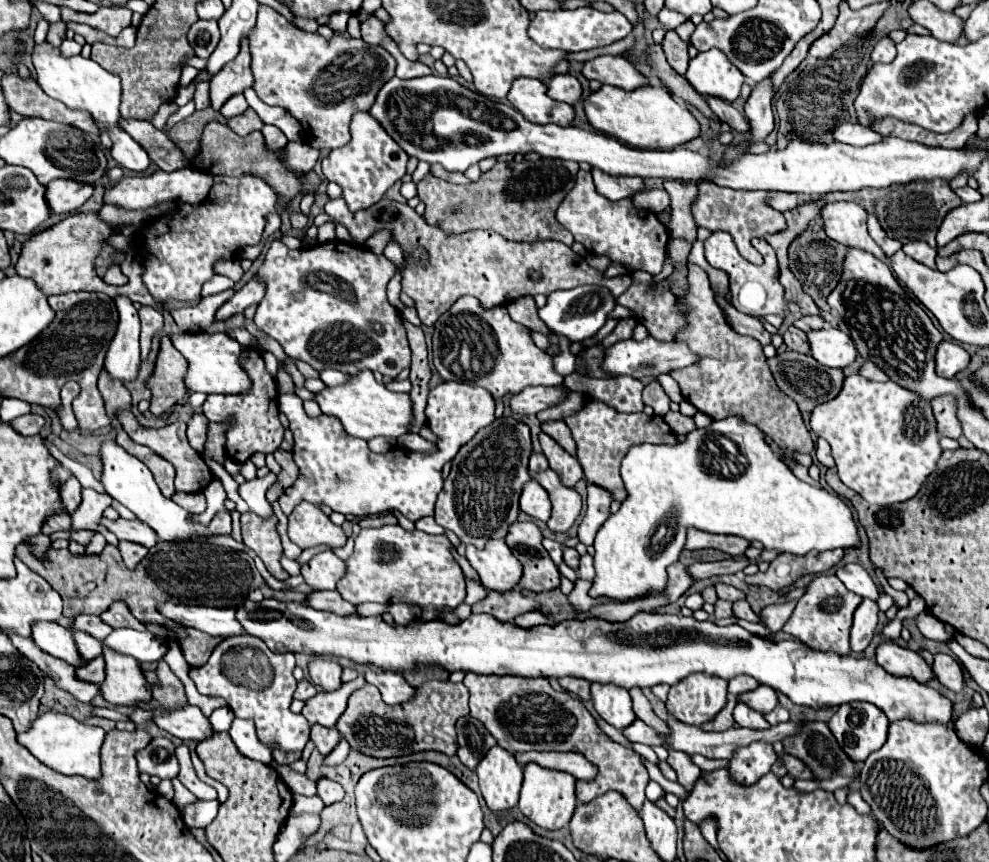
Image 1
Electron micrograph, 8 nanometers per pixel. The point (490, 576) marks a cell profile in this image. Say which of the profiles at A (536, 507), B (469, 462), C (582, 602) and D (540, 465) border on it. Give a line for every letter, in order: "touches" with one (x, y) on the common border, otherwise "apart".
A: apart
B: touches (485, 544)
C: apart
D: apart

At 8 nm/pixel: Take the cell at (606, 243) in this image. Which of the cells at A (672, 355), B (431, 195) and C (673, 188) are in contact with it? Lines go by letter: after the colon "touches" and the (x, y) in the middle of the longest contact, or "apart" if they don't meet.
A: apart
B: touches (561, 203)
C: touches (667, 231)

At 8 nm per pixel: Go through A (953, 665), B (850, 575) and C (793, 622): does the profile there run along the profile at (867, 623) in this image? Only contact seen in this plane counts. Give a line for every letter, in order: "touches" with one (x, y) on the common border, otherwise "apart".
A: apart
B: touches (868, 598)
C: touches (852, 623)

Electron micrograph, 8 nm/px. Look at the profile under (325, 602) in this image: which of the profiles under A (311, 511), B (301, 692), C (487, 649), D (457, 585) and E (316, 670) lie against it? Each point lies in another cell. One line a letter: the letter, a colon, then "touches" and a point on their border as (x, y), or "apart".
A: apart
B: apart
C: touches (327, 610)
D: touches (343, 597)
E: apart

